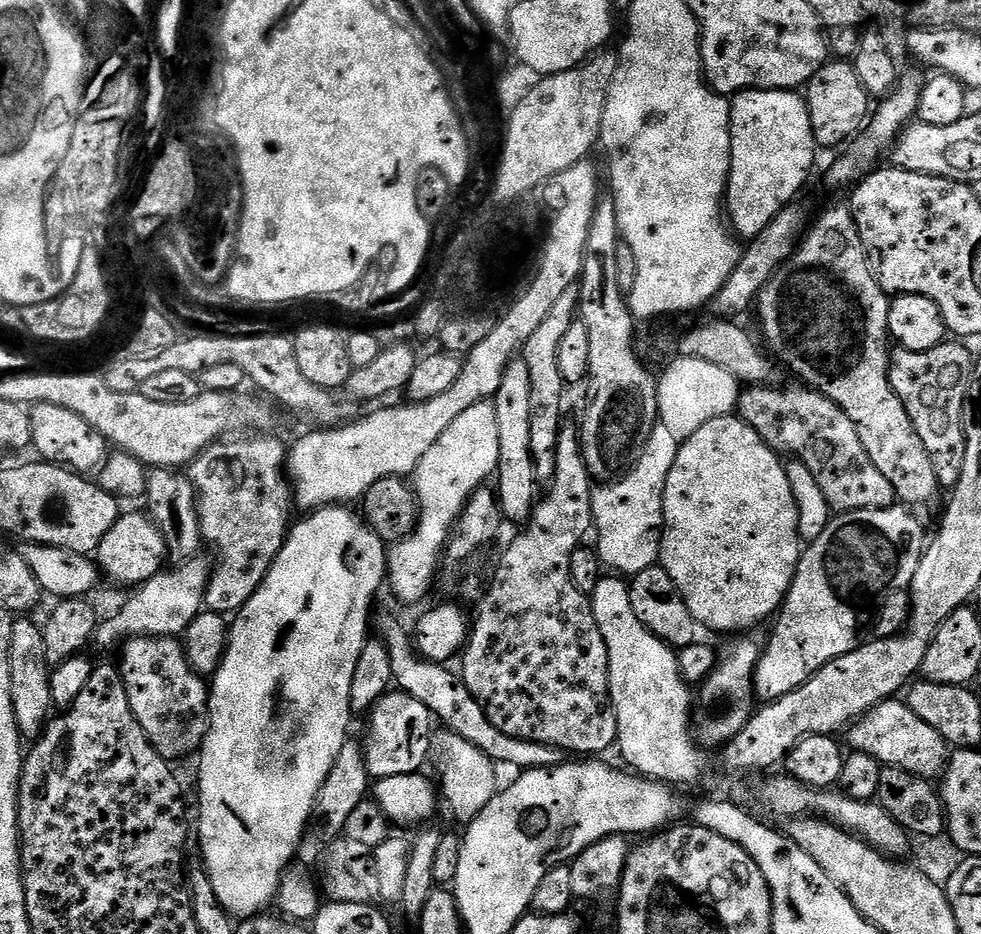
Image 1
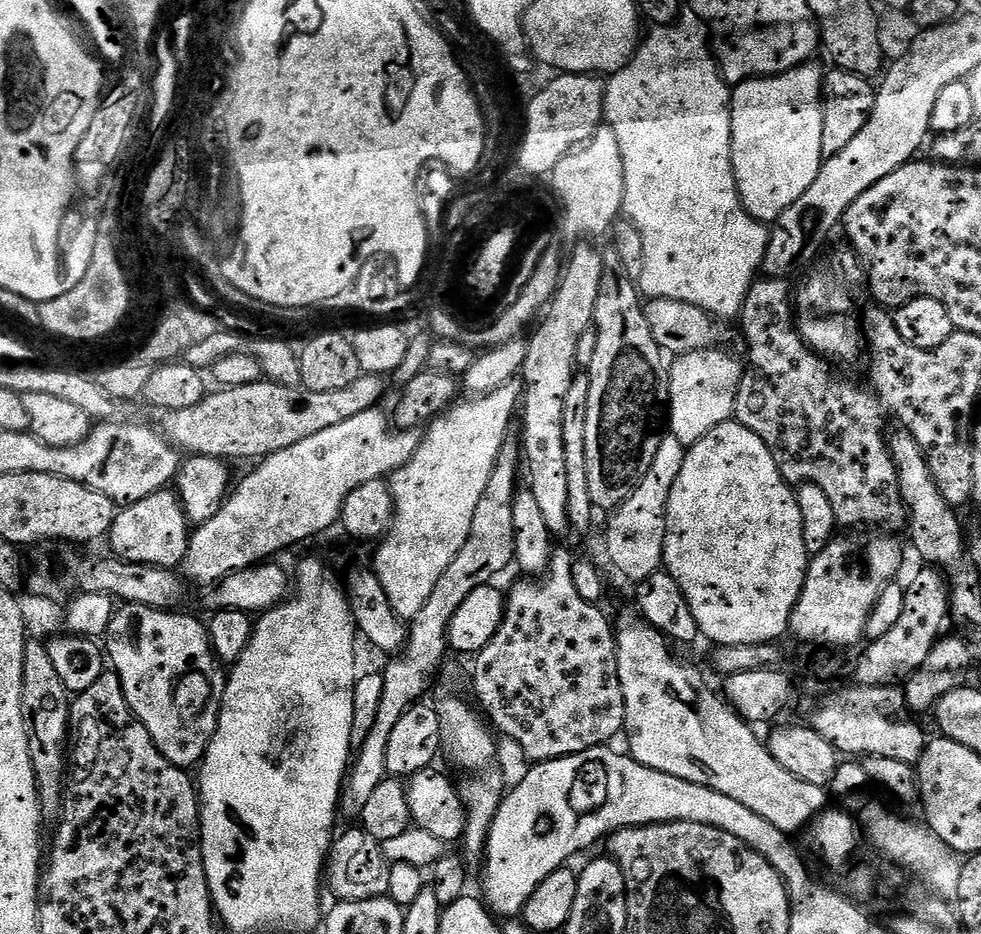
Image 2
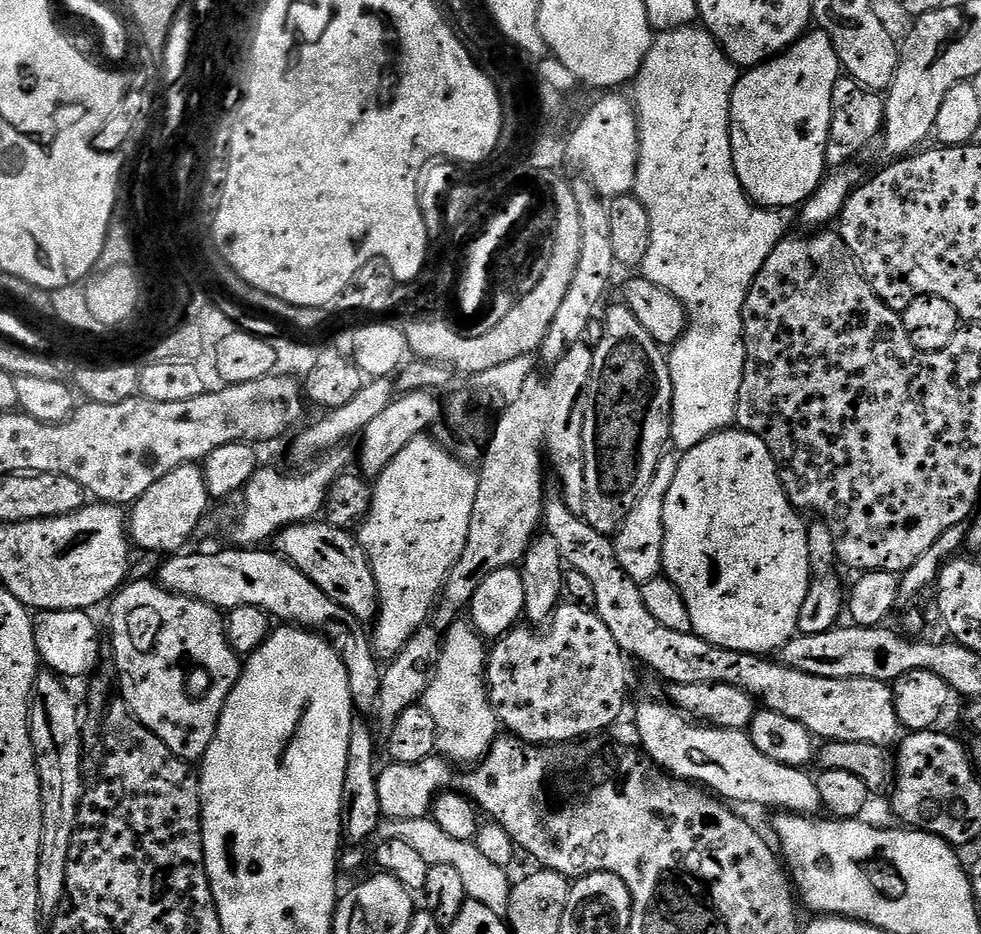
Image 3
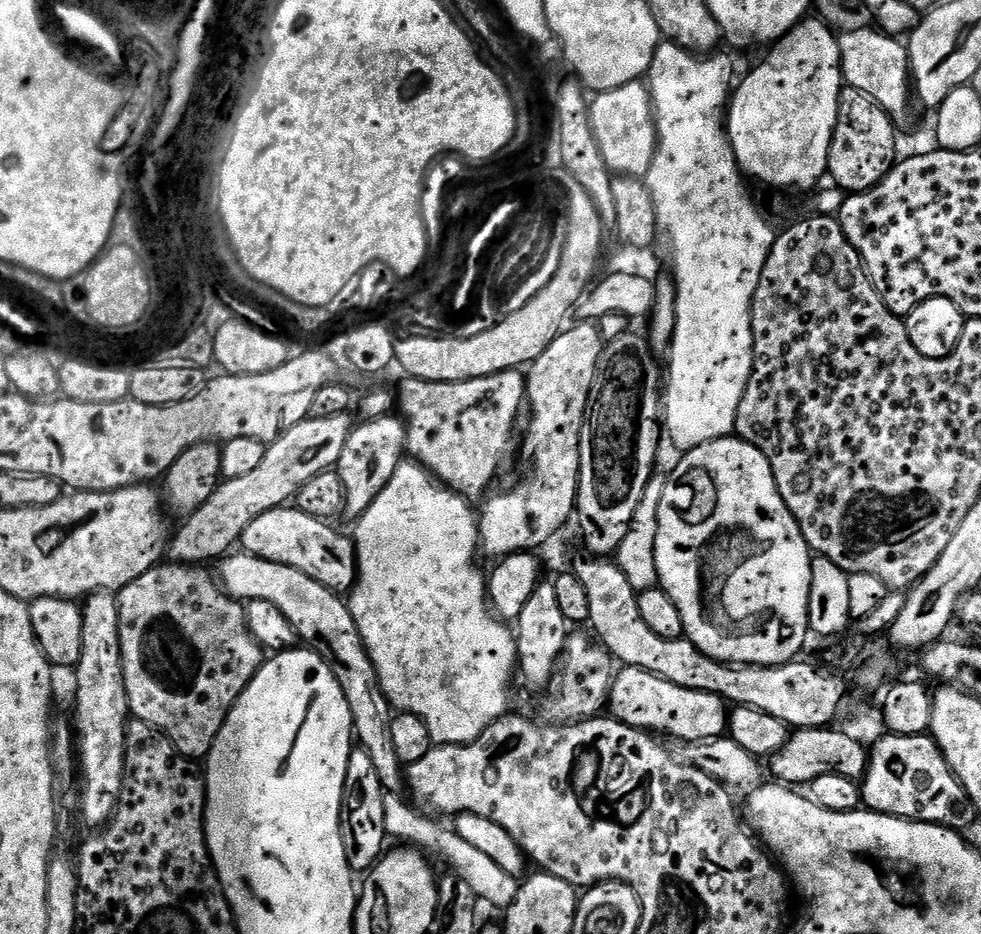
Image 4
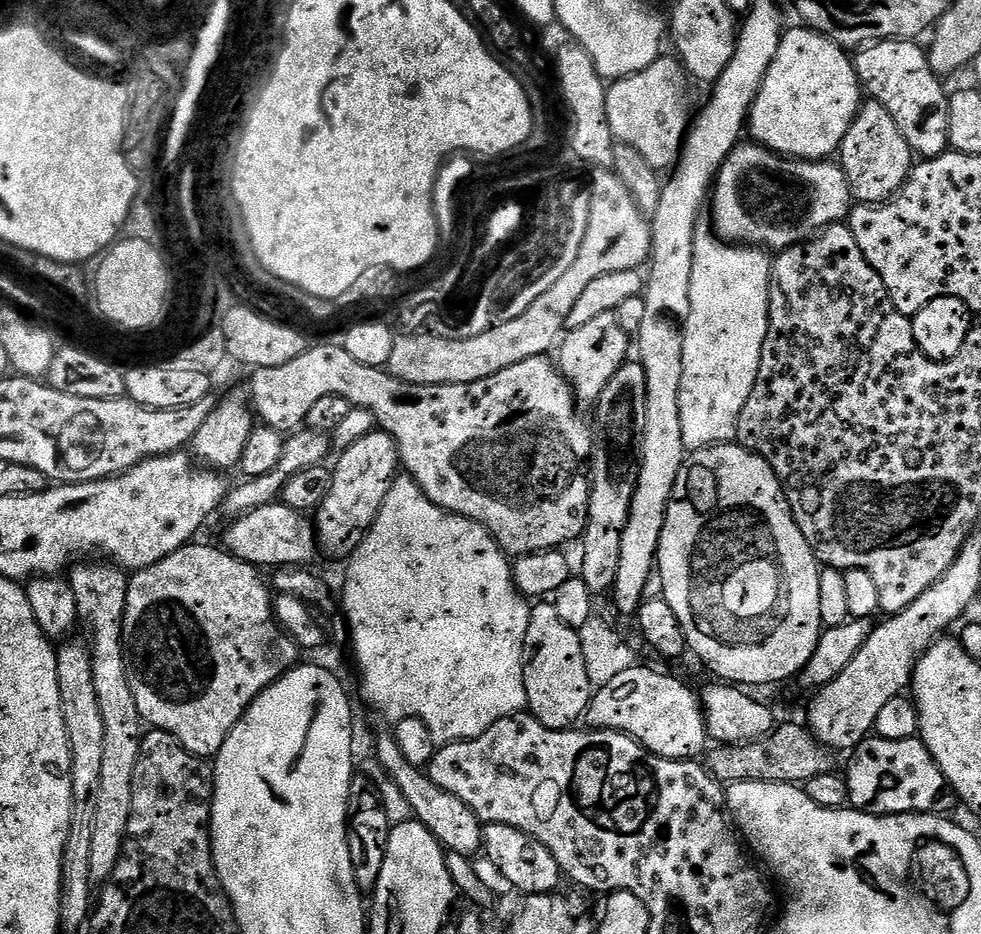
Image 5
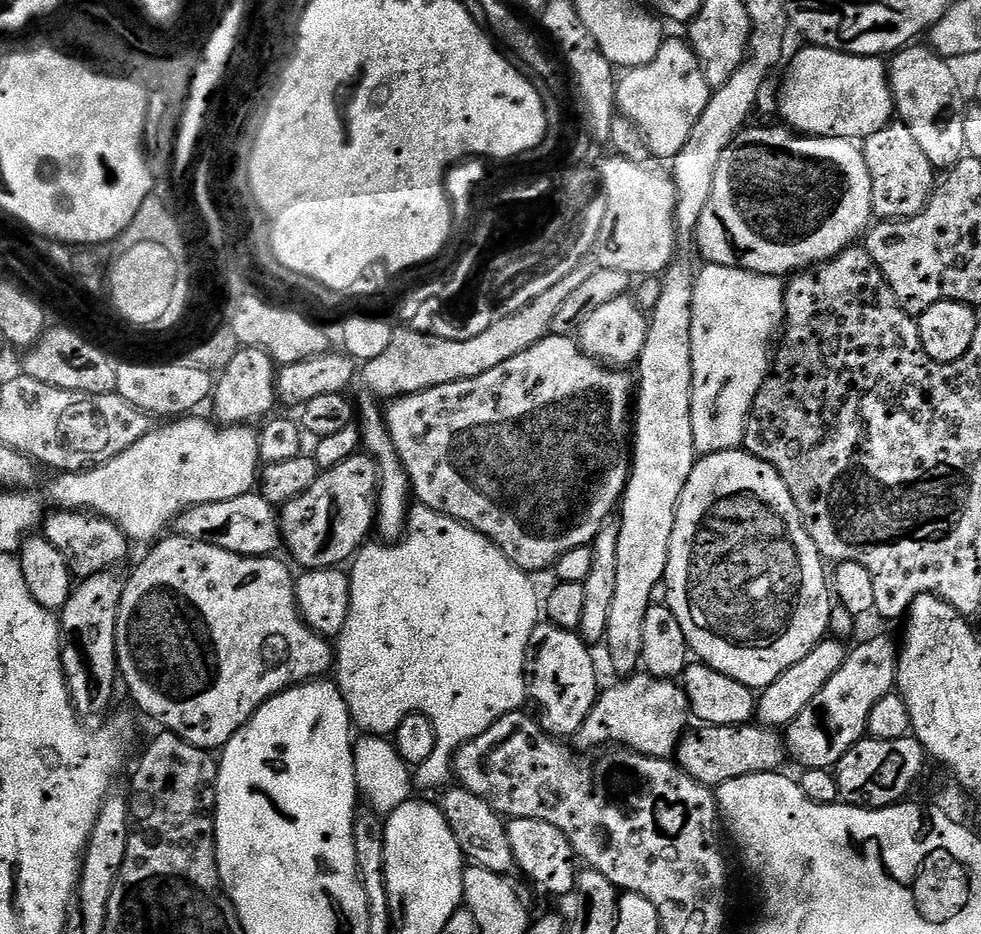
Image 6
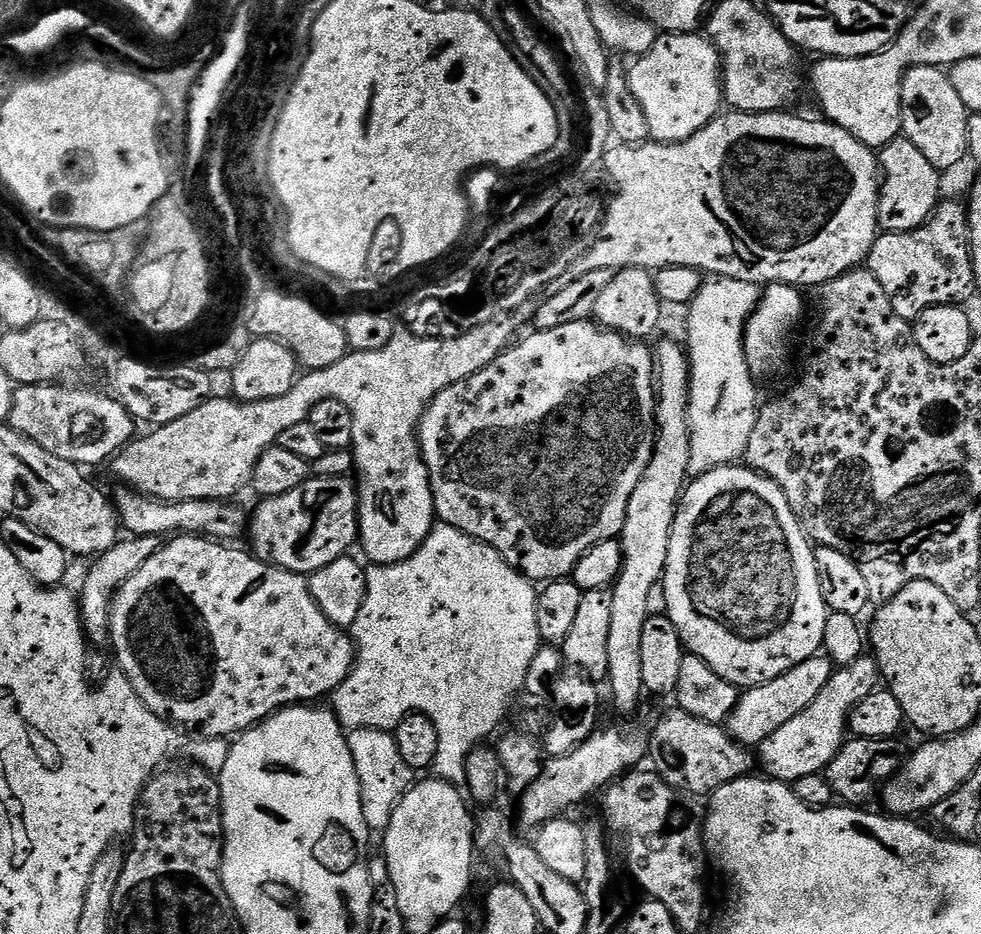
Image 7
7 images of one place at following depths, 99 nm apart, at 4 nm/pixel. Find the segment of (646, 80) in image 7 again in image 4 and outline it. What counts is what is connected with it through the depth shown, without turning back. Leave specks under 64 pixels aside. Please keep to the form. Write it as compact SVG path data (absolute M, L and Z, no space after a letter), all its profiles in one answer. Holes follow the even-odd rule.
M635 80L609 92L595 93L590 107L594 138L608 169L622 176L647 177L656 153L656 117L647 83Z

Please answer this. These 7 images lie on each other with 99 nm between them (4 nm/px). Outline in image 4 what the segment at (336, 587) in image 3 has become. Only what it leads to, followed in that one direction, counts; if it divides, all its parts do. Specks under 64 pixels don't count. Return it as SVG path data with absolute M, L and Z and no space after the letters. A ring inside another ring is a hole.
M283 506L268 510L255 518L254 522L250 522L241 534L238 544L249 556L257 556L266 562L278 562L294 570L302 570L302 574L314 578L314 582L322 582L322 586L326 586L331 592L348 594L356 586L356 546L351 535L343 536L338 529L332 527L336 526L329 521L314 518L298 507Z

